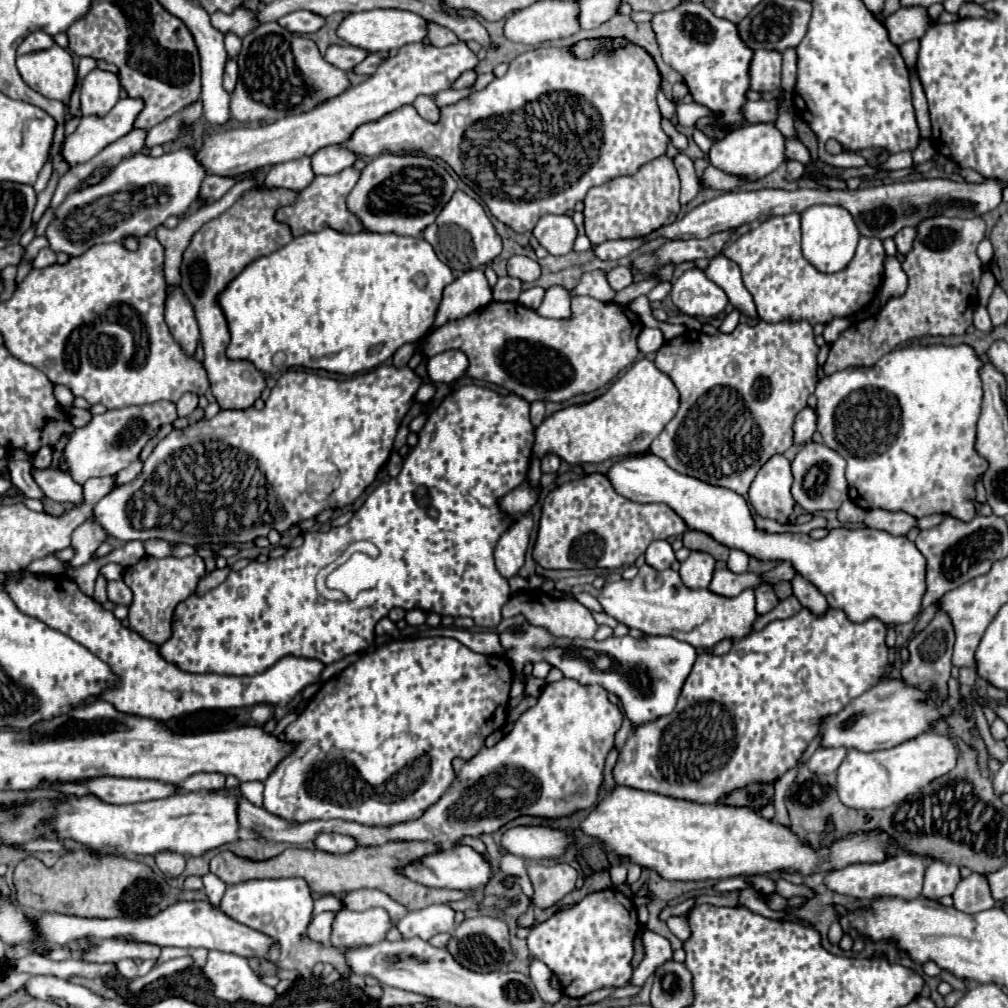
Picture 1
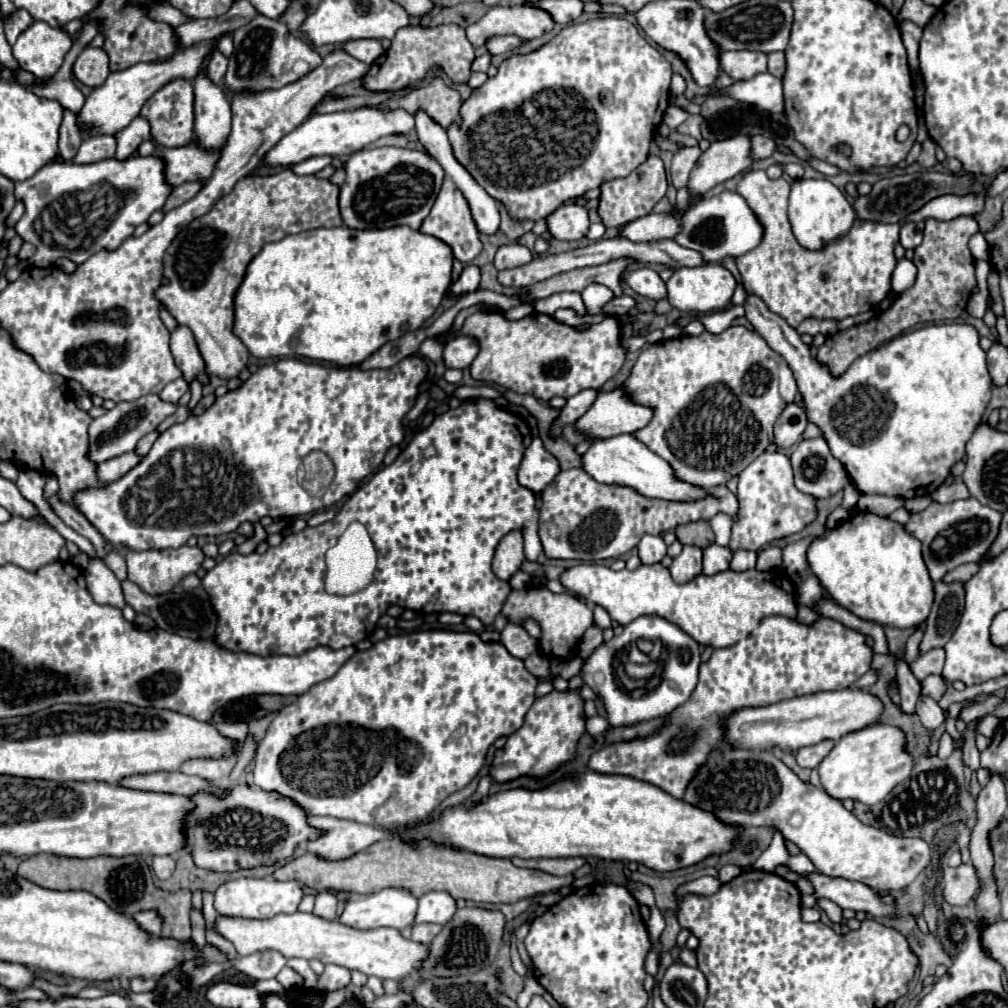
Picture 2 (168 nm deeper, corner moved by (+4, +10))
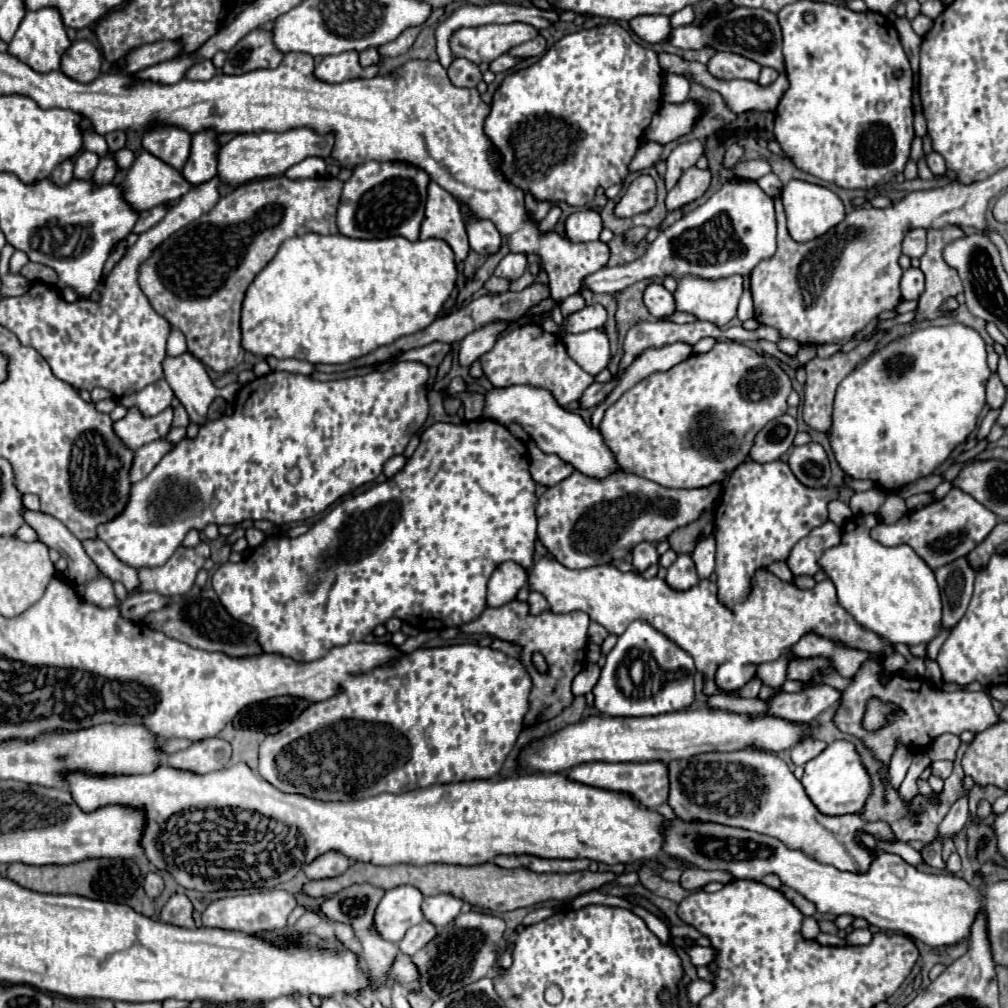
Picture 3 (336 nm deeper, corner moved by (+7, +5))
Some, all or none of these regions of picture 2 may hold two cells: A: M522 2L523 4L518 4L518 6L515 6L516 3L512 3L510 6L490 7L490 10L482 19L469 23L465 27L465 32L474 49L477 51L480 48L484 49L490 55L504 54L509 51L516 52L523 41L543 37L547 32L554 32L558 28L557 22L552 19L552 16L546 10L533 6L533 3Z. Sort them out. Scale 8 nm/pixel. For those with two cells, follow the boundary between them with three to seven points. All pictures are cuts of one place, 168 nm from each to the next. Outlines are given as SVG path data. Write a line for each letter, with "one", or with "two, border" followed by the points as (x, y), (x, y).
A: two, border (523, 40), (517, 35), (512, 34), (492, 35), (485, 40), (484, 48)

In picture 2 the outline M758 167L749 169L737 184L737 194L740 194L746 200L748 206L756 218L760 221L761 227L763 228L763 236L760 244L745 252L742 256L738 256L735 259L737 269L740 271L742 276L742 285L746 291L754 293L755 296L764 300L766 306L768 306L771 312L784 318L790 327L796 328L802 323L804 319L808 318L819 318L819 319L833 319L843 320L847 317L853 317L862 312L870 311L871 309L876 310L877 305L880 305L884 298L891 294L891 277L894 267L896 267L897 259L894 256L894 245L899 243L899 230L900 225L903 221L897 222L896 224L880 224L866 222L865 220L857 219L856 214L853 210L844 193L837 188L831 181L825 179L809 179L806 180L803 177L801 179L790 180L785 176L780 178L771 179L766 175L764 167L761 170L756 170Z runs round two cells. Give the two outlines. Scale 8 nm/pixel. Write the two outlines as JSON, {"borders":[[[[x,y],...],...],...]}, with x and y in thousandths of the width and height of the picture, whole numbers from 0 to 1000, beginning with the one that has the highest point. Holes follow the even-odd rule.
{"borders":[[[[755,166],[755,169],[750,169],[751,167],[743,168],[731,183],[731,192],[740,198],[757,226],[754,242],[729,257],[740,289],[758,298],[763,308],[778,315],[786,325],[792,324],[798,316],[802,315],[833,318],[864,307],[869,308],[870,303],[884,292],[885,269],[890,261],[887,243],[892,241],[892,228],[896,219],[889,222],[873,222],[849,217],[839,234],[827,238],[815,248],[800,248],[790,239],[782,215],[785,179],[779,175],[765,178],[760,174],[758,166]]],[[[797,176],[785,180],[782,215],[790,239],[800,248],[812,249],[817,244],[839,234],[845,221],[850,217],[849,212],[837,191],[824,180],[818,178],[803,178]]]]}

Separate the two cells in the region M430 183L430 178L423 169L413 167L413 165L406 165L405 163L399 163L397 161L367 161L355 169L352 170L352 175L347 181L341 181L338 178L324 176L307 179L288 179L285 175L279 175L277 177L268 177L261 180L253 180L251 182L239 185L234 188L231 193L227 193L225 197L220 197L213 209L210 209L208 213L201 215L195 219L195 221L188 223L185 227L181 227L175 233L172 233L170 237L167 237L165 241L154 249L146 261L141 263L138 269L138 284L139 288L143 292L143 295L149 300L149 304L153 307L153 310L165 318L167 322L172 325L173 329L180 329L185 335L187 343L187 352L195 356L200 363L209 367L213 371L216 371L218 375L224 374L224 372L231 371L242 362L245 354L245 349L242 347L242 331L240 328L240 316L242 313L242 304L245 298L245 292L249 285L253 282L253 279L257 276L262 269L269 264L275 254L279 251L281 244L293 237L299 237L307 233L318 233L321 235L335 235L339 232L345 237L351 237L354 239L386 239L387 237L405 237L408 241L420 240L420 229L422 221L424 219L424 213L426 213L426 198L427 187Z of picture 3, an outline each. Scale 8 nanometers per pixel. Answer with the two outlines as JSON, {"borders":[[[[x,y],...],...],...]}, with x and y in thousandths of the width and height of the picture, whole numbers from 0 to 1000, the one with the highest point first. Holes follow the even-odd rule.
{"borders":[[[[364,160],[352,166],[346,179],[341,180],[335,203],[336,232],[351,237],[397,234],[405,239],[417,238],[426,182],[426,174],[420,168],[394,160]]],[[[277,174],[237,184],[223,195],[218,195],[206,211],[180,225],[153,247],[137,267],[138,286],[152,308],[162,313],[172,326],[182,329],[187,350],[216,372],[229,368],[238,362],[244,349],[240,344],[238,313],[247,283],[285,237],[305,231],[335,231],[333,212],[340,186],[341,180],[324,174],[294,179]]]]}

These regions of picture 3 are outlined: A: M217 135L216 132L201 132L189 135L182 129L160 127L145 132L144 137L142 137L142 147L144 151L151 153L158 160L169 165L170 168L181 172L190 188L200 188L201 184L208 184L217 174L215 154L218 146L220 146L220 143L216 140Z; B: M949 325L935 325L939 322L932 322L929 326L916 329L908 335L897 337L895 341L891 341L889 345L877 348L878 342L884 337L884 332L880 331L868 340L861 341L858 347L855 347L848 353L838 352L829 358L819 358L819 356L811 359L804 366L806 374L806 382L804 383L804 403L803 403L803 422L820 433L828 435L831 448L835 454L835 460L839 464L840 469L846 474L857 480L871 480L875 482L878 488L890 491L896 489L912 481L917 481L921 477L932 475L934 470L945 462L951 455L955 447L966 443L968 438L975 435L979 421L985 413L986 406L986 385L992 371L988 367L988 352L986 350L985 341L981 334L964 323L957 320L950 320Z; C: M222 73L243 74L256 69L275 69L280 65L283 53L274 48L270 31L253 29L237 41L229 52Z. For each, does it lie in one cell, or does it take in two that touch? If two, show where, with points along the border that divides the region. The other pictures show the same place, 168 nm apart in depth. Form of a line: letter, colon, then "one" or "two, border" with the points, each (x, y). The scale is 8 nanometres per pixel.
A: two, border (192, 135), (190, 151), (181, 171)
B: two, border (876, 347), (836, 387), (832, 402), (831, 427), (828, 434)
C: one

